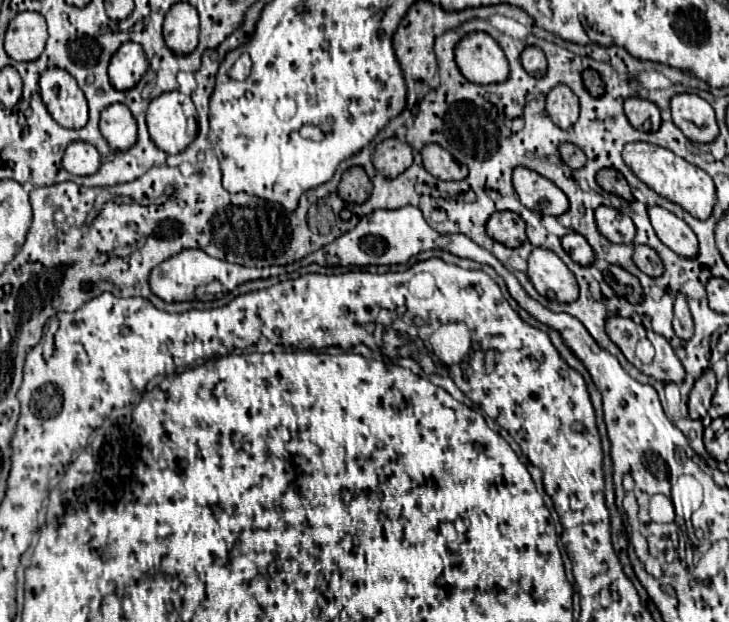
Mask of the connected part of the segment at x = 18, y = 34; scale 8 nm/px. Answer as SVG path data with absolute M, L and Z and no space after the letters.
M23 11L11 19L5 35L5 51L15 61L37 59L47 41L47 23L41 13Z

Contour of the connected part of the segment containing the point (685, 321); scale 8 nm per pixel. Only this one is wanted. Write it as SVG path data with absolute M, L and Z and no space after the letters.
M679 291L675 297L675 317L673 317L673 329L677 337L689 339L693 335L693 317L687 305L687 297Z

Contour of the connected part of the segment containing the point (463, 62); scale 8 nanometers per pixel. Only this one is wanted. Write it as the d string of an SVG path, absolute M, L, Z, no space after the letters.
M481 31L467 33L455 45L455 63L463 77L477 85L501 83L509 75L509 63L497 41Z

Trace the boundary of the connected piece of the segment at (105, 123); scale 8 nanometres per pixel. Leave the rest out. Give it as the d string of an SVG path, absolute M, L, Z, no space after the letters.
M113 103L101 111L99 129L115 151L129 149L137 139L137 123L131 111L121 103Z

